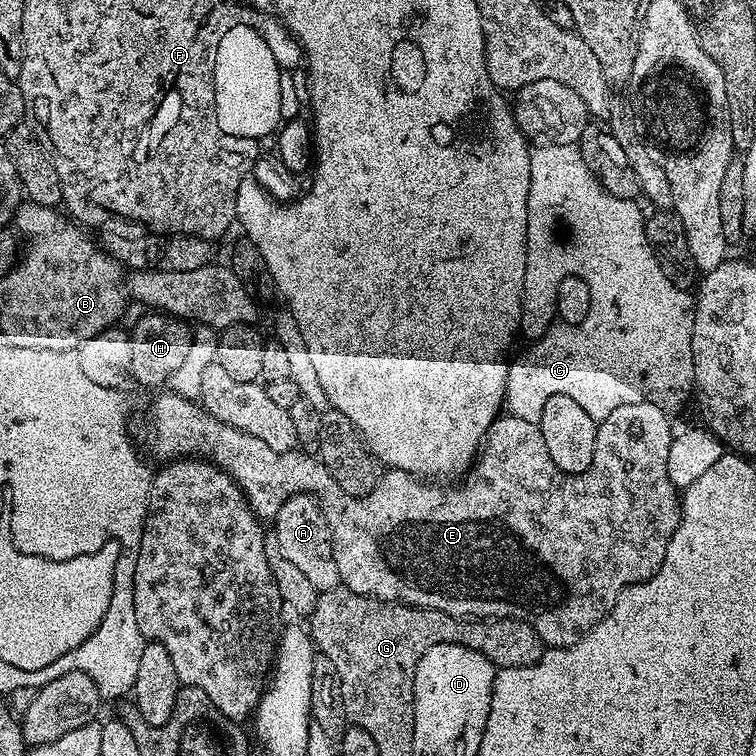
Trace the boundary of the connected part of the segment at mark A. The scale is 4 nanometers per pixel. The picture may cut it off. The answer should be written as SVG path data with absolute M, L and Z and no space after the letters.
M307 492L291 496L282 506L282 510L278 510L274 531L279 544L282 545L282 554L286 554L287 560L294 562L298 570L302 570L303 576L316 587L317 592L325 592L340 584L336 551L332 548L332 535L315 496Z

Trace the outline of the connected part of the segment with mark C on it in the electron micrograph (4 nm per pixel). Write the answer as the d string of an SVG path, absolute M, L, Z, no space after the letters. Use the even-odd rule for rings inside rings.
M537 144L531 149L530 194L526 202L526 214L532 212L532 248L536 248L536 244L544 244L545 247L549 247L549 251L564 252L564 264L568 273L579 274L590 290L590 310L581 324L553 322L549 329L542 334L540 340L531 341L527 345L529 348L516 361L513 359L509 363L508 382L504 395L504 408L507 415L526 418L526 422L539 424L542 418L542 406L546 406L546 402L550 398L554 398L554 394L566 394L566 398L578 402L578 406L582 406L582 410L586 410L586 414L590 414L590 418L594 418L597 422L604 420L606 414L618 410L618 406L630 406L630 402L652 402L654 406L668 410L680 408L687 400L690 400L694 392L691 377L694 374L692 365L692 327L696 313L694 296L691 291L678 287L674 282L670 282L670 278L666 278L660 260L648 244L644 229L646 216L645 213L640 213L638 205L636 200L614 198L614 194L610 194L603 188L598 182L598 178L594 178L594 174L590 174L590 166L586 166L586 162L582 162L582 154L576 144ZM536 228L556 228L556 232L552 232L552 236L556 236L556 240L552 240L552 236L544 236L544 232L540 232L540 236L536 236Z

